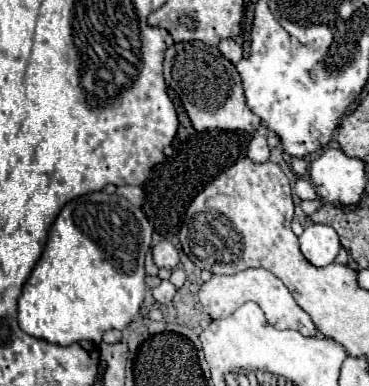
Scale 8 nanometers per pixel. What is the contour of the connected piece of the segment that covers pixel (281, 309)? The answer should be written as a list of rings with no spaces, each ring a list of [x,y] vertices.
[[[249,268],[249,270],[237,272],[233,276],[213,276],[209,282],[205,282],[201,286],[199,300],[201,300],[203,308],[207,310],[207,314],[211,318],[215,318],[215,320],[233,314],[243,302],[251,300],[251,302],[261,306],[261,310],[267,316],[267,322],[273,324],[275,328],[279,328],[279,330],[297,330],[307,338],[317,336],[317,328],[311,322],[309,314],[299,308],[299,304],[291,296],[291,292],[287,292],[285,284],[265,268]]]

